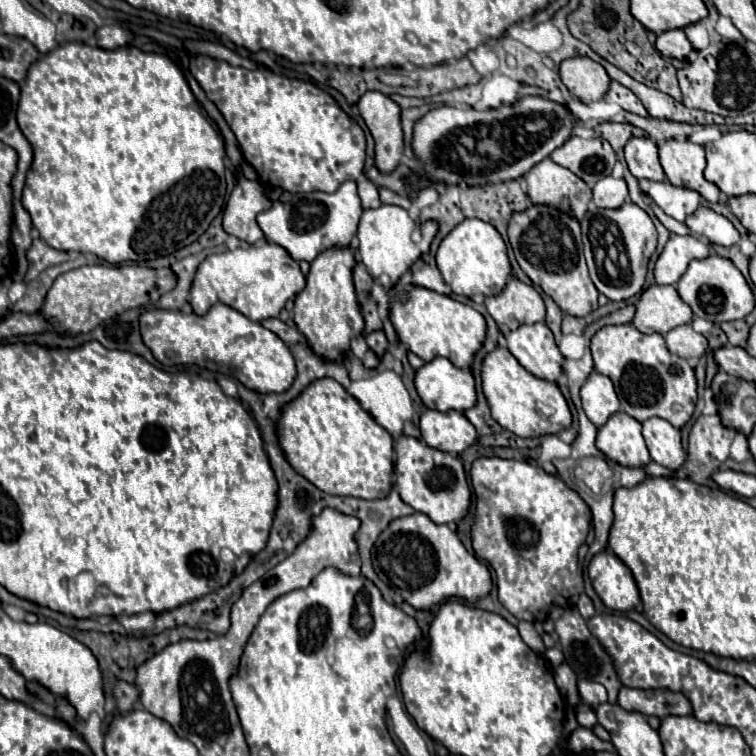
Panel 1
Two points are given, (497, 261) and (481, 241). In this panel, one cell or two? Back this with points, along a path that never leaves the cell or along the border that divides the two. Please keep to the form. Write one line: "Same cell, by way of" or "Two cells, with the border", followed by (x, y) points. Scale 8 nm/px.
Same cell, by way of (486, 252)

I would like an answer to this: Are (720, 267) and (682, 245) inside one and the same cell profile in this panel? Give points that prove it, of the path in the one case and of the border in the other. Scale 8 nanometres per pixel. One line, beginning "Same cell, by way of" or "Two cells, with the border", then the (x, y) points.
Two cells, with the border (676, 287), (677, 282), (687, 271), (689, 264), (693, 260), (705, 260), (705, 258), (714, 254)

